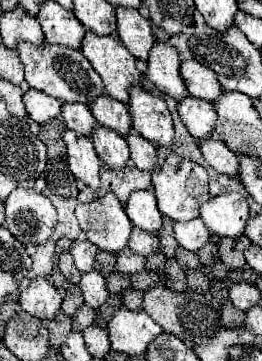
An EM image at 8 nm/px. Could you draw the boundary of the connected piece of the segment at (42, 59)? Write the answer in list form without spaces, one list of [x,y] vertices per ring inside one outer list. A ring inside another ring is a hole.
[[[21,42],[21,44],[17,44],[17,54],[19,54],[19,58],[25,66],[25,82],[31,88],[37,88],[37,90],[61,100],[61,102],[89,104],[105,92],[99,74],[91,68],[91,64],[81,54],[81,50],[61,48],[57,44],[53,46],[53,44],[47,44],[47,42],[43,46]]]

